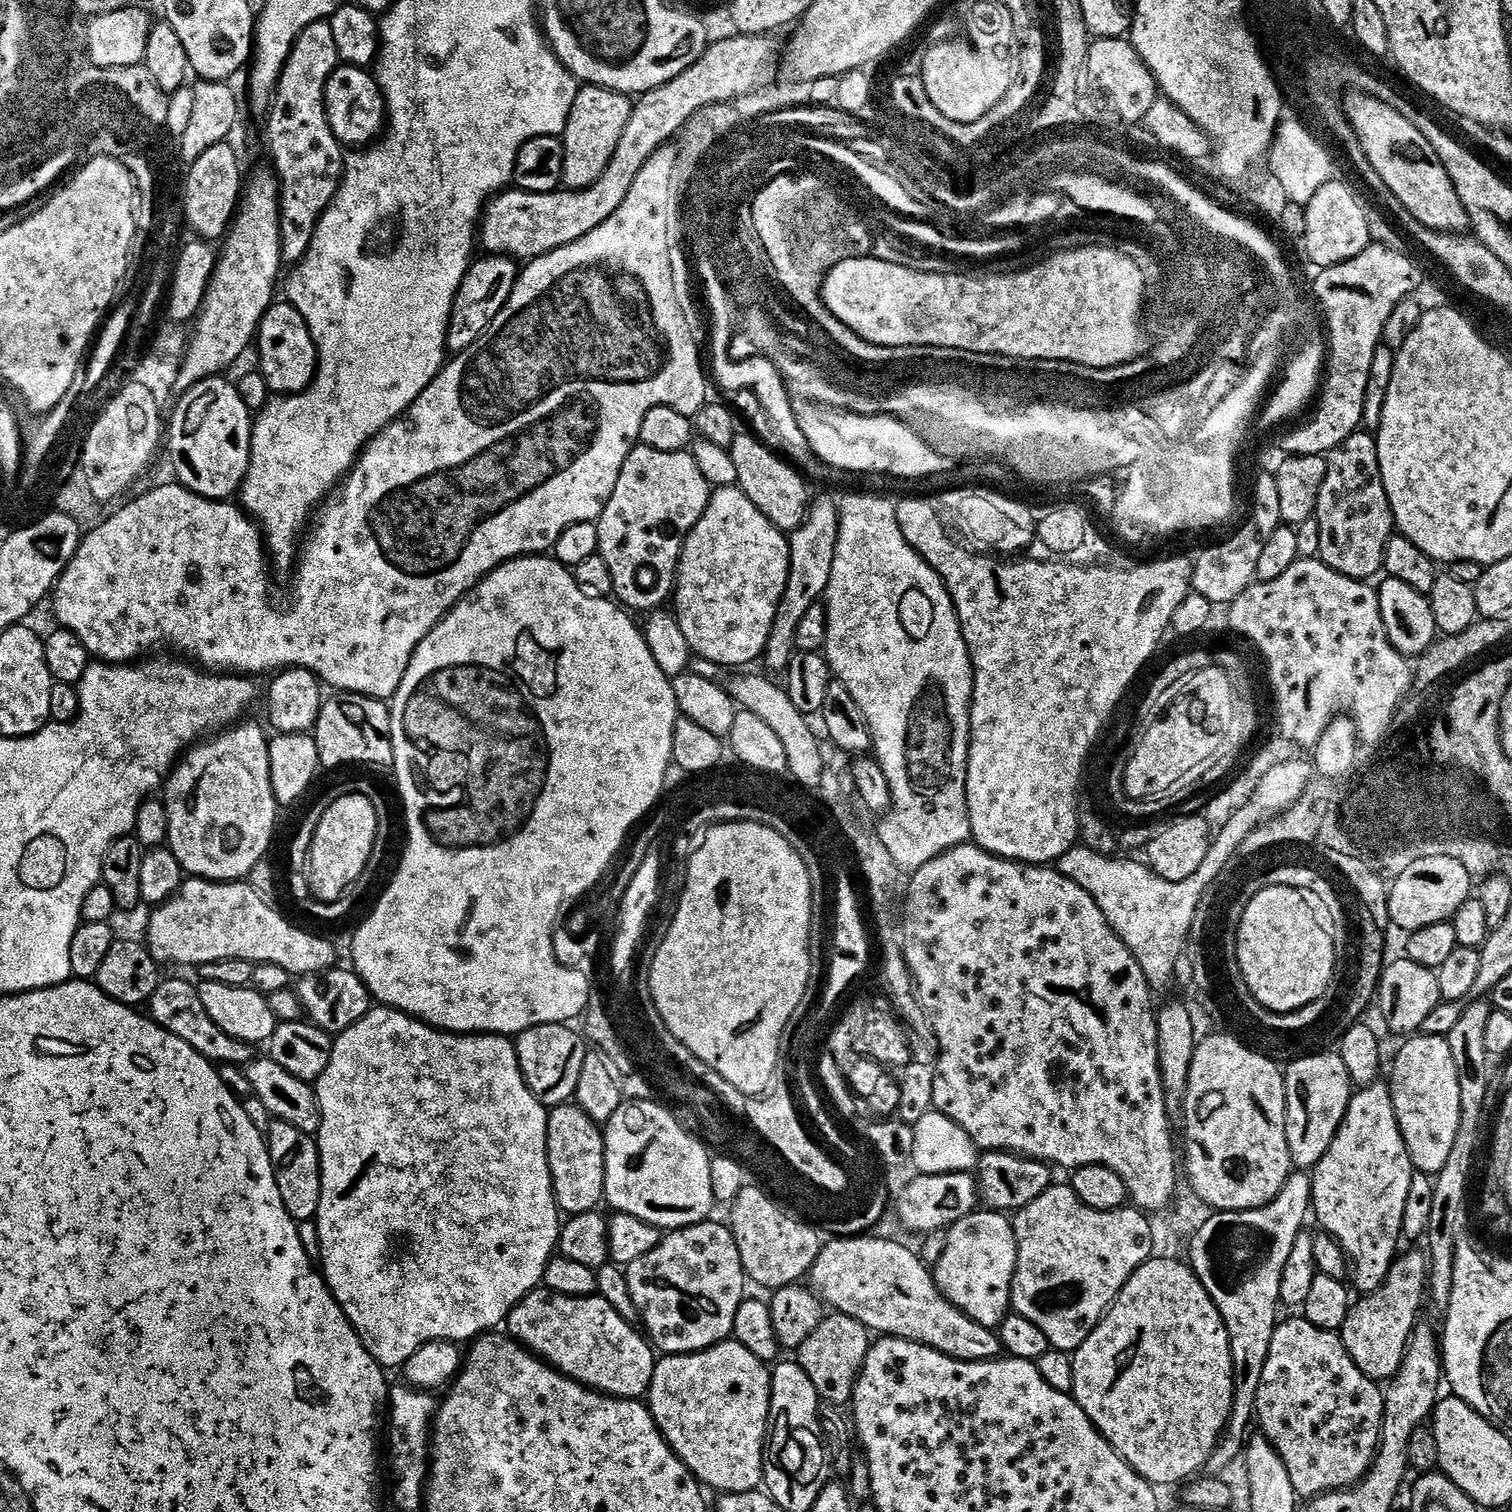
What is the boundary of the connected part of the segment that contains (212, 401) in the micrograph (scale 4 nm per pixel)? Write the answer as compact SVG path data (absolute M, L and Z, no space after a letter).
M223 375L211 376L200 380L183 393L184 396L176 404L172 412L172 421L166 424L166 440L168 436L168 456L172 459L172 472L175 479L195 495L204 499L227 501L238 489L250 466L252 457L252 425L253 409L248 407L242 398L239 387L232 384Z

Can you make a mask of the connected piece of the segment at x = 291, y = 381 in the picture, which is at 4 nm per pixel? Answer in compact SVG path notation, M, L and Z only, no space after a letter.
M274 302L268 307L260 328L256 331L254 352L260 355L258 371L273 393L303 392L316 378L318 367L316 343L310 334L308 323L292 304Z

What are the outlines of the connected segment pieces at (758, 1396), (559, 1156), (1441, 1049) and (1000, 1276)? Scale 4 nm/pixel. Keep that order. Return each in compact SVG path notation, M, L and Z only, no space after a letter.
M729 1338L722 1344L715 1344L713 1348L707 1348L701 1352L688 1352L685 1356L665 1355L657 1359L654 1378L648 1386L646 1403L652 1411L654 1422L660 1433L666 1438L666 1442L675 1450L676 1457L692 1472L692 1475L700 1481L701 1485L717 1488L717 1493L726 1492L755 1492L761 1487L764 1479L764 1453L766 1451L766 1437L770 1431L770 1417L768 1411L772 1405L772 1372L765 1361L755 1357L754 1354L735 1338Z
M575 1102L560 1104L548 1113L548 1161L552 1189L556 1195L556 1206L561 1213L577 1216L593 1212L601 1207L606 1186L606 1150L601 1125L592 1121L591 1116Z
M1416 1034L1401 1044L1404 1045L1392 1064L1390 1079L1396 1125L1400 1127L1413 1169L1432 1178L1442 1170L1460 1136L1458 1066L1454 1066L1452 1047L1445 1037Z
M977 1210L947 1229L944 1253L934 1272L935 1289L975 1324L995 1329L1012 1302L1012 1279L1016 1273L1016 1239L1012 1221L1005 1213Z

